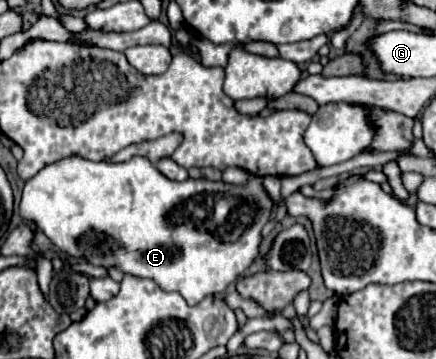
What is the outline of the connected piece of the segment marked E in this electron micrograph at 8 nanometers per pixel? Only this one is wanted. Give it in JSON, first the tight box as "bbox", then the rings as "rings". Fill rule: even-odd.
{"bbox":[18,154,274,306],"rings":[[[76,154],[44,166],[36,176],[26,180],[24,190],[22,190],[20,208],[18,208],[18,212],[24,220],[34,222],[38,226],[38,230],[42,230],[52,240],[52,244],[58,246],[68,256],[86,256],[90,264],[104,266],[104,268],[116,266],[116,260],[118,260],[118,266],[124,274],[132,274],[132,276],[140,276],[140,278],[152,278],[164,292],[182,294],[182,298],[188,302],[188,306],[200,304],[210,294],[224,292],[226,286],[230,282],[234,282],[254,262],[254,258],[258,254],[258,244],[262,240],[260,230],[270,220],[272,210],[274,210],[274,204],[270,202],[270,198],[266,198],[266,192],[262,190],[262,178],[258,178],[258,176],[250,176],[250,182],[246,186],[230,186],[230,184],[222,184],[222,182],[194,180],[194,178],[188,178],[186,182],[174,182],[174,180],[168,180],[148,158],[142,158],[142,156],[134,156],[128,162],[116,164],[116,162],[108,162],[108,160],[94,162],[94,160],[76,156]]]}

